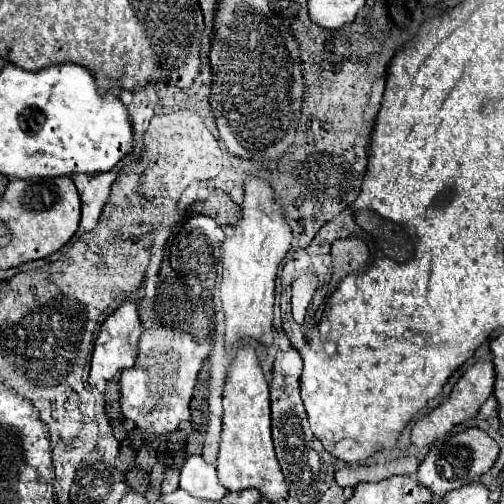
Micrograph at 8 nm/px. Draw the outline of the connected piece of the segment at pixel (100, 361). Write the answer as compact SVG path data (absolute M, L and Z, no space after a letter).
M125 301L111 317L107 317L107 321L103 323L99 331L99 337L93 349L93 359L91 359L89 383L97 385L97 381L109 381L109 379L115 379L123 369L131 369L137 359L137 351L139 351L137 343L139 343L141 333L143 329L141 329L137 307L133 301Z

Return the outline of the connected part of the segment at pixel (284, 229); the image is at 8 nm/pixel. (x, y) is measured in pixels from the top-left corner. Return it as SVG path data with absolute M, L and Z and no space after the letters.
M261 179L245 183L243 217L235 225L233 237L223 241L221 309L225 315L225 335L247 335L265 347L273 343L273 303L277 267L291 247L291 229L285 225L281 207L273 199L273 189Z

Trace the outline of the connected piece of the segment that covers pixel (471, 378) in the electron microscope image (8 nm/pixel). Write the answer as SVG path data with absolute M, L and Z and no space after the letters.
M491 361L471 365L471 367L461 375L461 379L457 381L457 385L453 387L449 399L447 399L443 405L439 405L435 411L431 411L429 415L421 417L421 419L413 425L413 431L411 431L411 441L413 441L413 445L417 445L417 447L431 445L433 441L445 437L455 425L473 419L473 417L479 413L481 405L491 397L493 385L495 385L495 369L493 369L493 363L491 363Z

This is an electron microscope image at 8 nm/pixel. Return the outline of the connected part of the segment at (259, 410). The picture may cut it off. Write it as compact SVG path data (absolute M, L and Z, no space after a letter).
M241 347L229 367L227 383L223 389L223 433L221 433L221 449L217 459L217 475L219 483L227 491L241 491L241 489L259 489L259 493L273 503L281 503L287 499L287 483L283 479L283 473L279 469L279 463L275 459L273 441L271 441L271 401L269 401L269 385L263 377L263 371L259 367L259 359L251 347Z

